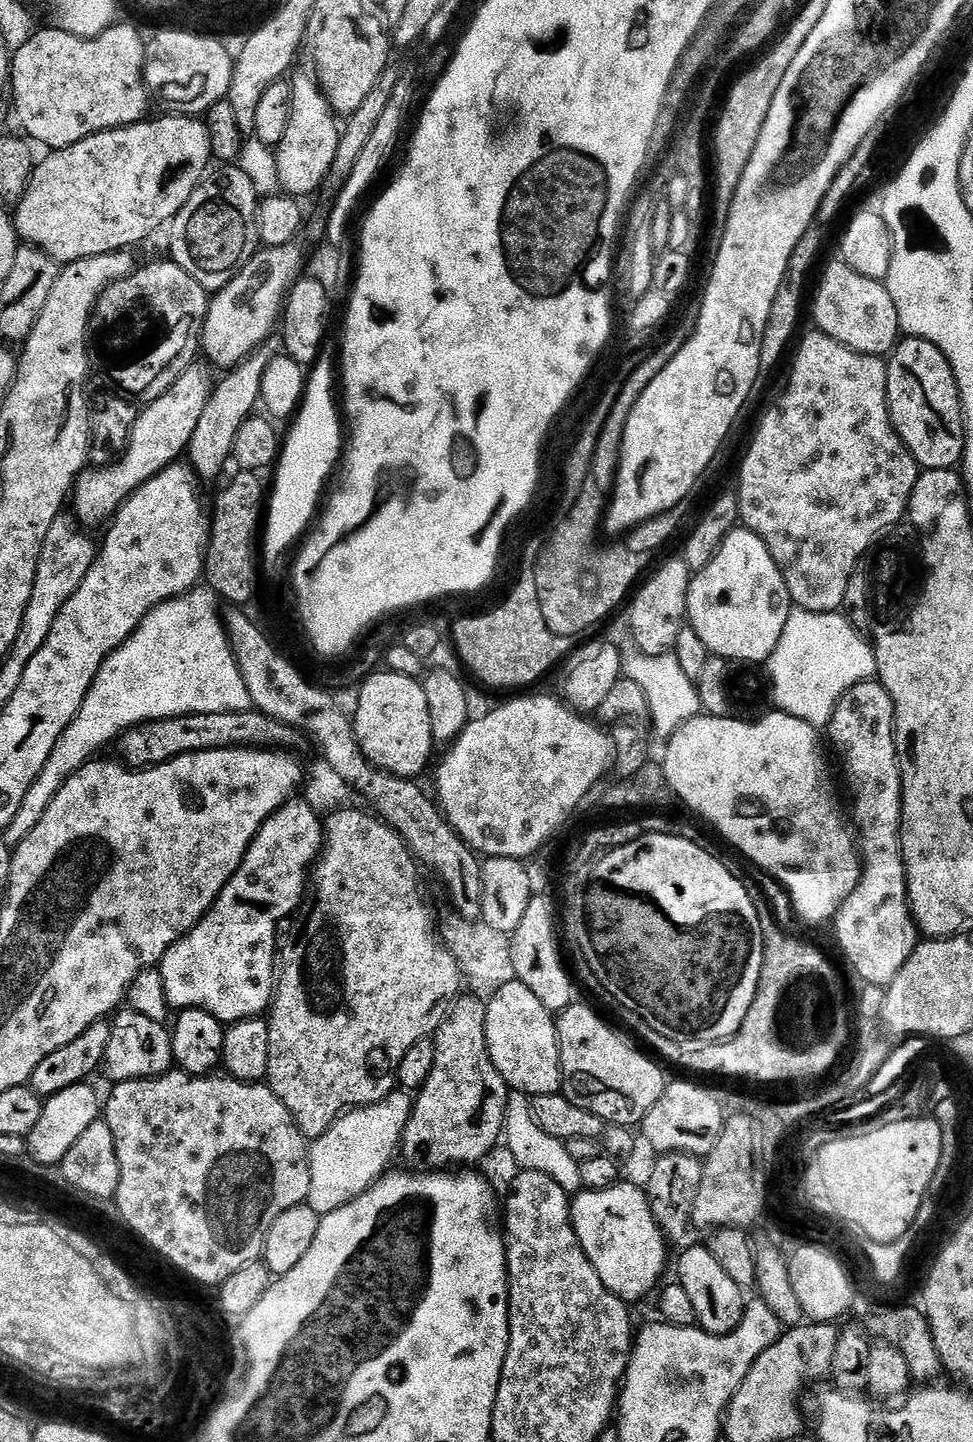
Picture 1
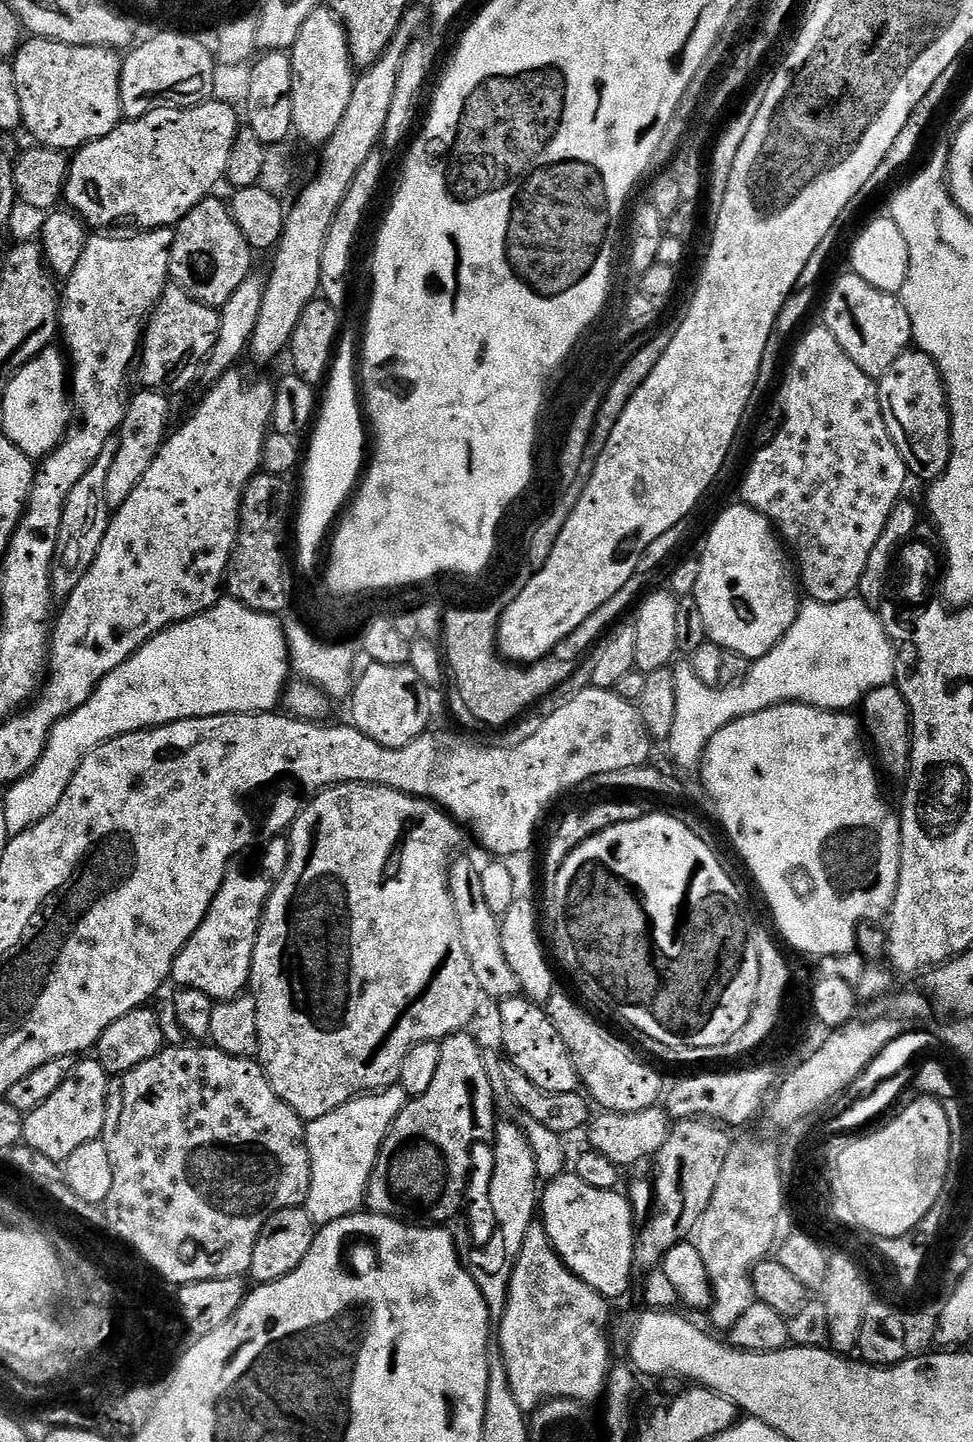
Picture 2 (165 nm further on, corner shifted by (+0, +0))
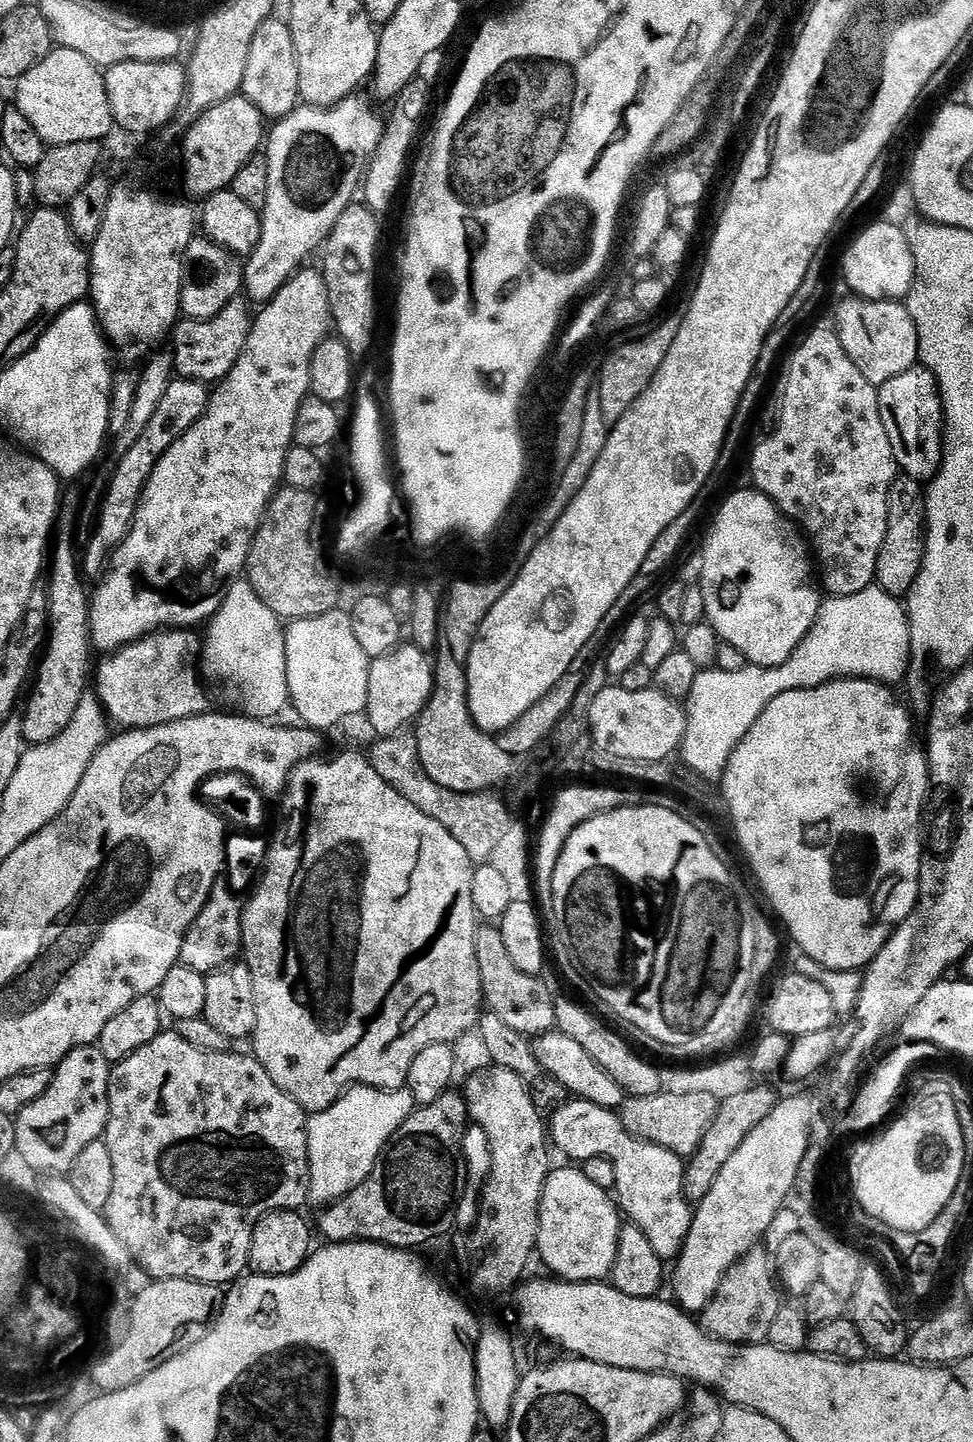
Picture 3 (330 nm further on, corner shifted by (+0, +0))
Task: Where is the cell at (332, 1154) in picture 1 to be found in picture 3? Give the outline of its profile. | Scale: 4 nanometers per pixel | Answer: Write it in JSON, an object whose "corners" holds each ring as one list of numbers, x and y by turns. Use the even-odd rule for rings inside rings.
{"corners":[[353,1086,326,1110,308,1118,308,1199,331,1206,350,1194,374,1170,377,1158,418,1105,408,1087,386,1089]]}

